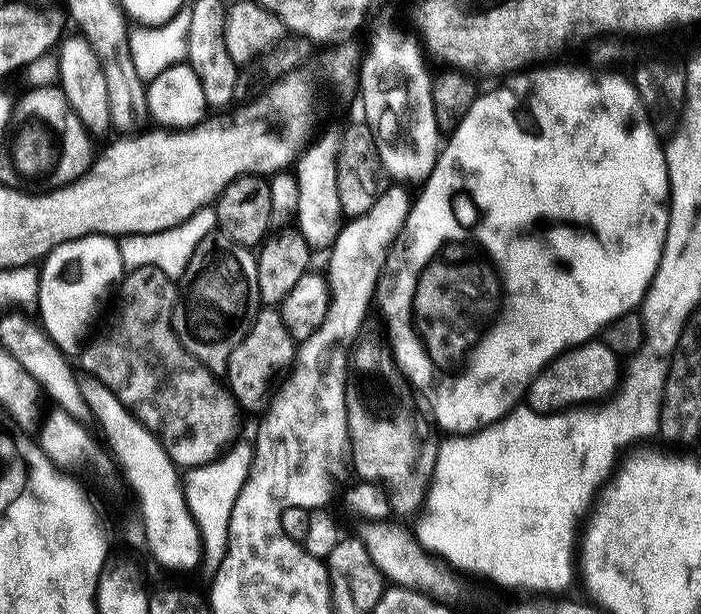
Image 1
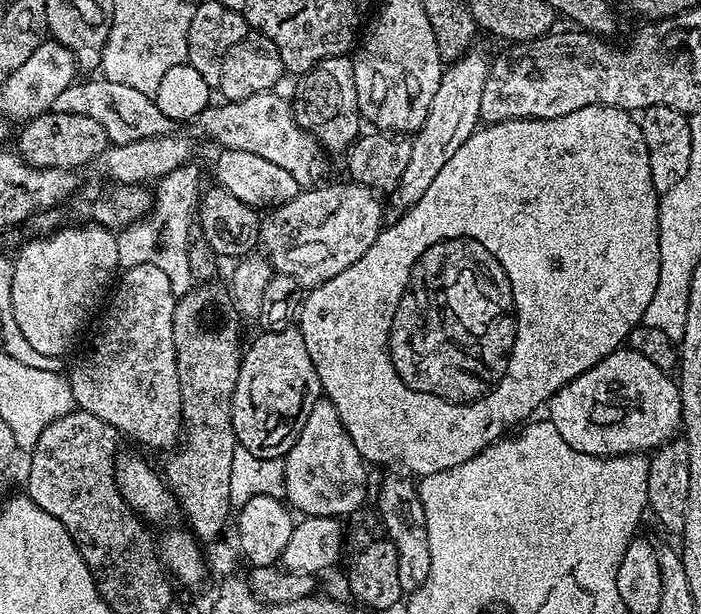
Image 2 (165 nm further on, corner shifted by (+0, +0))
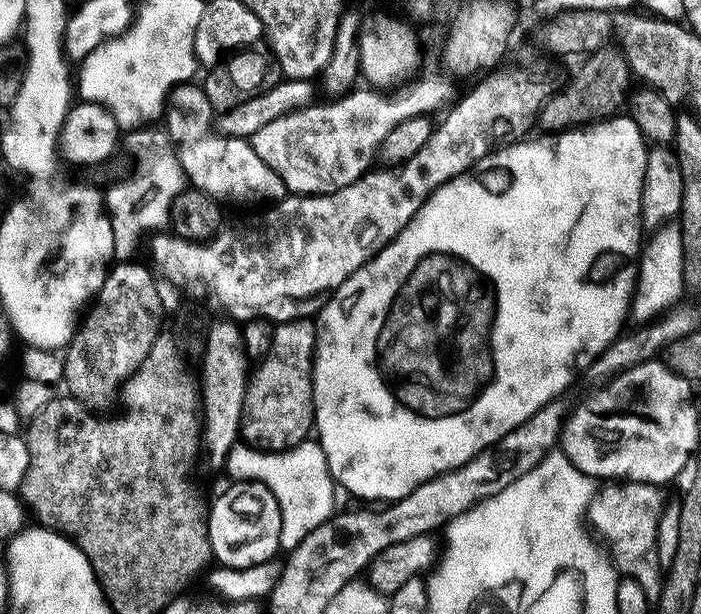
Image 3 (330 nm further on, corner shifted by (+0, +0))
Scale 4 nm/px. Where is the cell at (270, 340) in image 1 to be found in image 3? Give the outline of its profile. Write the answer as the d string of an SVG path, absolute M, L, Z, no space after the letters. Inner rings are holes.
M311 319L288 320L273 327L269 352L255 365L247 379L239 435L249 448L284 452L309 439L314 428L312 361L315 354L316 325Z

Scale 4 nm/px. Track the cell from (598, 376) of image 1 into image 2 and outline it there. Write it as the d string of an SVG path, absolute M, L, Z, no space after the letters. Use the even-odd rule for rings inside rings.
M618 347L552 395L546 405L547 419L562 434L564 443L582 454L647 453L673 439L681 427L680 389L668 376L665 369L654 366L633 348Z

